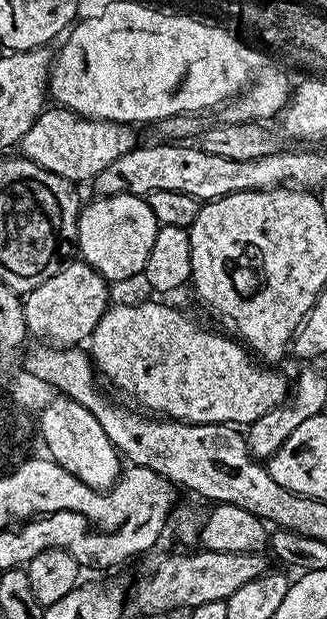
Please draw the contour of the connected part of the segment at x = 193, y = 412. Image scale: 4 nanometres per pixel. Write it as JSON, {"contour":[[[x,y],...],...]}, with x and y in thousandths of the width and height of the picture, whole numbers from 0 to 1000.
{"contour":[[[453,485],[404,494],[330,493],[321,511],[309,511],[272,548],[272,570],[294,599],[312,609],[318,604],[370,635],[391,637],[416,649],[404,649],[416,658],[541,682],[688,682],[722,691],[752,691],[875,646],[884,611],[850,604],[841,599],[850,596],[786,588],[783,580],[716,544],[706,548],[682,540],[654,540],[606,527],[578,509],[498,488],[508,486]]]}

